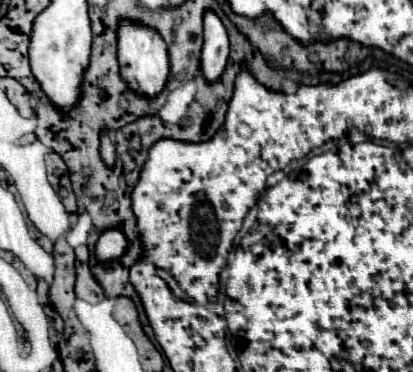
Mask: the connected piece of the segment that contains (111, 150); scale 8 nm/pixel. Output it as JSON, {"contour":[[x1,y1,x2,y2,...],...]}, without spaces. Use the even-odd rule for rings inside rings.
{"contour":[[104,131,102,135,102,145,100,145,100,155,102,155,102,161,106,163,106,167,114,167,116,163,116,147,112,145,110,137,108,137,108,131]]}

